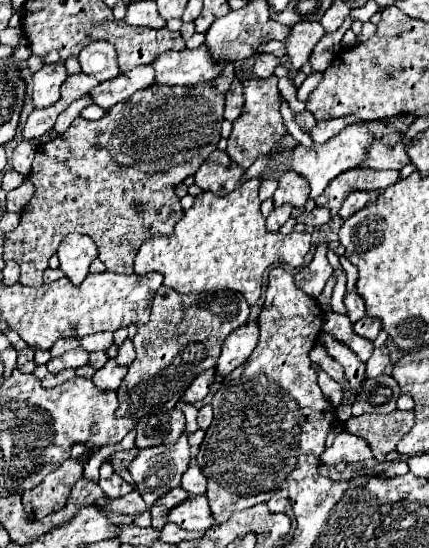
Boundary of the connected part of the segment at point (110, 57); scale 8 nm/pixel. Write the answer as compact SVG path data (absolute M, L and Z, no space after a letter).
M95 41L95 43L87 45L79 53L79 63L81 63L83 73L87 73L99 81L107 81L107 79L119 75L115 47L105 41Z

